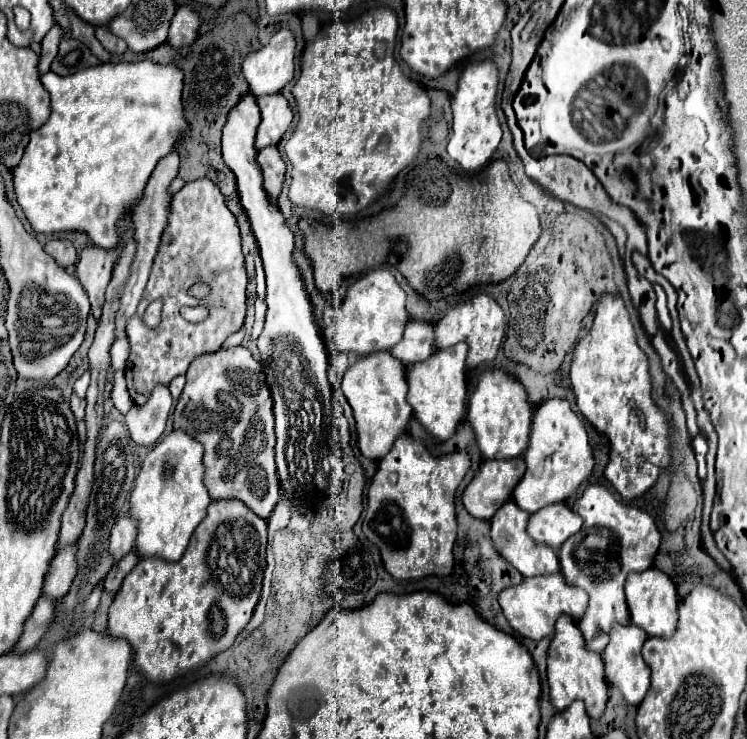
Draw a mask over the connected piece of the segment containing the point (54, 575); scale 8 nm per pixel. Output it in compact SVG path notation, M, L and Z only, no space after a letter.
M73 543L69 549L61 549L55 553L45 577L43 595L63 599L75 575L77 575L77 543Z

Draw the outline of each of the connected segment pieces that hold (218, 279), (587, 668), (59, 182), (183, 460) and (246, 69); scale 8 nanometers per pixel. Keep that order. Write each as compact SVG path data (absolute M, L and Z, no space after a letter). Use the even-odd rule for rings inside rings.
M197 179L197 181L189 181L183 185L181 191L177 191L173 197L171 197L171 203L169 203L169 225L167 229L163 231L161 235L161 243L159 243L159 249L157 249L157 255L155 255L155 261L153 261L153 269L151 269L151 277L149 277L149 283L147 283L147 289L143 291L143 299L135 311L135 315L127 321L127 335L129 335L129 359L127 359L127 387L129 387L129 395L135 403L143 403L149 399L149 393L153 391L155 385L163 383L163 385L169 385L169 381L175 377L175 375L183 375L189 367L189 363L203 355L203 353L215 353L221 349L223 341L239 331L243 327L243 321L245 321L245 287L247 287L247 273L245 273L245 255L241 251L241 235L239 235L239 225L237 225L237 219L235 215L227 209L225 205L225 197L223 193L219 191L219 187L209 181L209 179ZM189 275L199 275L199 279L203 279L209 287L211 287L211 295L205 297L201 303L207 303L209 305L209 319L201 321L201 323L189 323L185 321L181 315L171 315L169 313L169 305L173 303L165 303L165 313L161 315L161 323L155 329L149 329L145 327L143 323L143 313L147 309L147 305L155 299L169 299L175 295L177 291L177 283L183 281L183 277L189 277Z
M561 615L555 625L555 635L547 653L547 677L551 687L551 705L555 711L565 709L573 699L581 699L585 703L587 715L591 719L599 719L607 705L607 681L605 681L605 667L599 653L591 653L585 649L585 641L577 629L577 623Z
M151 61L101 63L93 69L73 73L73 77L57 77L57 73L49 71L41 75L41 83L51 97L51 115L29 137L21 163L11 171L17 203L37 233L83 231L93 245L115 249L119 245L117 221L121 213L137 205L157 161L187 133L189 125L185 125L181 105L183 73L175 65L157 65Z
M171 431L145 457L129 497L129 515L137 519L135 551L139 557L179 561L195 527L207 513L211 497L203 485L203 445L185 431Z
M279 29L265 47L247 55L247 59L243 61L243 75L249 83L249 91L255 97L279 93L293 79L293 67L295 67L293 59L295 59L295 37L289 29Z

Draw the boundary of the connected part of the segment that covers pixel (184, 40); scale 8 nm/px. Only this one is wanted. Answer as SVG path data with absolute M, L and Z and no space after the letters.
M179 7L169 25L167 45L171 49L181 49L181 47L191 45L197 37L199 25L201 25L201 19L195 11L191 11L189 7Z

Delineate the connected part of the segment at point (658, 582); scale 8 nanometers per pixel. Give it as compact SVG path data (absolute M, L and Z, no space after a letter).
M651 567L643 573L631 573L627 577L625 593L627 593L627 605L629 605L633 625L641 627L651 637L653 635L671 637L677 631L679 597L677 597L677 589L675 589L673 581L669 579L669 575L665 575L663 571L659 571L655 567Z

